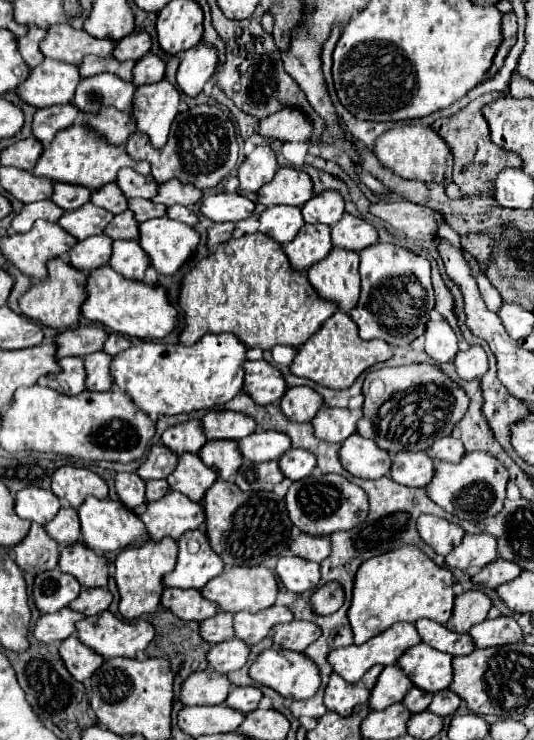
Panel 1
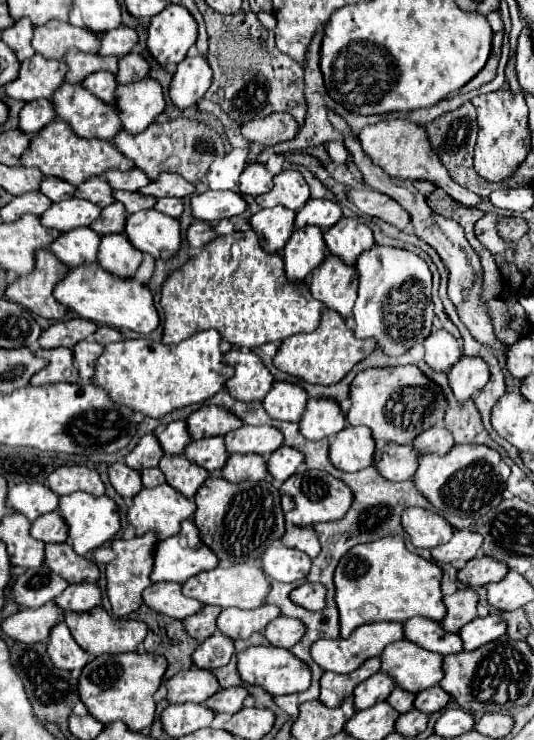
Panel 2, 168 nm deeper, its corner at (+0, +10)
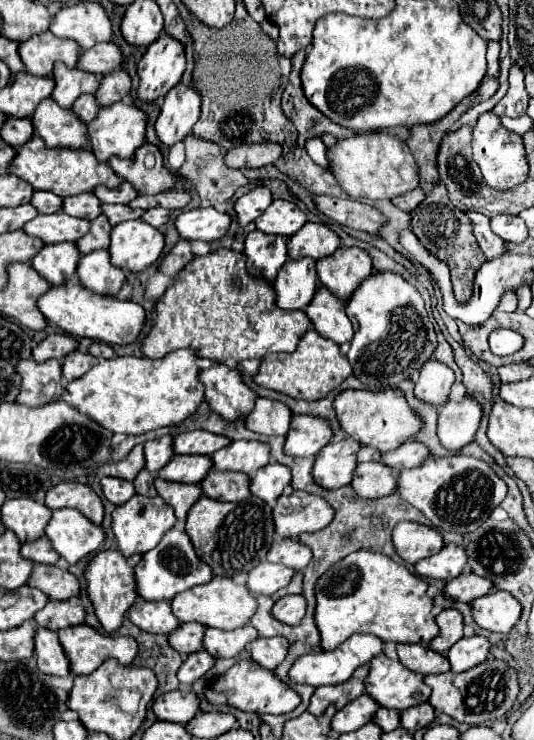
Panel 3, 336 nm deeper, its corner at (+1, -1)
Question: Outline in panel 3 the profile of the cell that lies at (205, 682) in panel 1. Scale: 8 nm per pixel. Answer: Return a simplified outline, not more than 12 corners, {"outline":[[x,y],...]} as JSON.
{"outline":[[173,690],[153,702],[157,720],[187,724],[201,700]]}

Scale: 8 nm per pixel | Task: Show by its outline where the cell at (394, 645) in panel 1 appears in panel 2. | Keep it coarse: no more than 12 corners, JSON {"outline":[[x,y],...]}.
{"outline":[[368,623],[314,641],[312,661],[346,675],[402,639],[400,623]]}

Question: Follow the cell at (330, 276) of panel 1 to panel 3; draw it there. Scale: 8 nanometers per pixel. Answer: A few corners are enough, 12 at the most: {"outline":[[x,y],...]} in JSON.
{"outline":[[319,288],[305,308],[313,328],[337,344],[353,338],[345,304]]}

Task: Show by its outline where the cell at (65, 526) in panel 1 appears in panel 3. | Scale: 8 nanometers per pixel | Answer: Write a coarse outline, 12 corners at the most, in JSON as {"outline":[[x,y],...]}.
{"outline":[[45,536],[21,546],[21,556],[33,562],[59,560]]}

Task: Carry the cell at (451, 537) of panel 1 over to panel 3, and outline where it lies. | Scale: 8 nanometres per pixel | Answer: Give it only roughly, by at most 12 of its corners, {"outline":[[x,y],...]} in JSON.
{"outline":[[399,522],[393,544],[405,562],[437,554],[441,532],[417,522]]}

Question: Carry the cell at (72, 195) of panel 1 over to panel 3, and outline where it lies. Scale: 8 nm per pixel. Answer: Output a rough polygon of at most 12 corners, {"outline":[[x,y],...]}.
{"outline":[[33,192],[31,204],[39,214],[63,208],[63,198],[53,192]]}

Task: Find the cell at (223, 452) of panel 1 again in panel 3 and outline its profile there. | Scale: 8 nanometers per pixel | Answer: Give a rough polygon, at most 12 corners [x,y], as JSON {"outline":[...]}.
{"outline":[[173,456],[159,470],[165,480],[199,484],[211,456]]}

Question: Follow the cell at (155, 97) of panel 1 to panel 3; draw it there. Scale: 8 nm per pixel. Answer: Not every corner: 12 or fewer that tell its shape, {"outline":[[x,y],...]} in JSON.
{"outline":[[115,102],[89,122],[97,160],[129,158],[149,114]]}

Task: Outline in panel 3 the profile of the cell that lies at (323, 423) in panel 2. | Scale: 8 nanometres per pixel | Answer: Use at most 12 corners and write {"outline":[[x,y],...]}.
{"outline":[[297,414],[285,452],[315,456],[333,438],[325,418]]}

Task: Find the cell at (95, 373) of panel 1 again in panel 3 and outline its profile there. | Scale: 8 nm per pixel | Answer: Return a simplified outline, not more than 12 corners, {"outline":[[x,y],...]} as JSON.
{"outline":[[71,352],[63,376],[71,382],[97,364],[89,352]]}

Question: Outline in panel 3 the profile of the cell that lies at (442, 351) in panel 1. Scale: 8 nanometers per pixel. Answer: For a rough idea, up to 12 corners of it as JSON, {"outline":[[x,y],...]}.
{"outline":[[431,356],[421,368],[415,396],[441,408],[455,372]]}

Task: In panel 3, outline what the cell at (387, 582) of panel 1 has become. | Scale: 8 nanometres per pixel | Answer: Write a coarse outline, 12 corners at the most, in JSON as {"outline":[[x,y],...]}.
{"outline":[[359,550],[317,582],[323,650],[429,644],[427,580]]}

